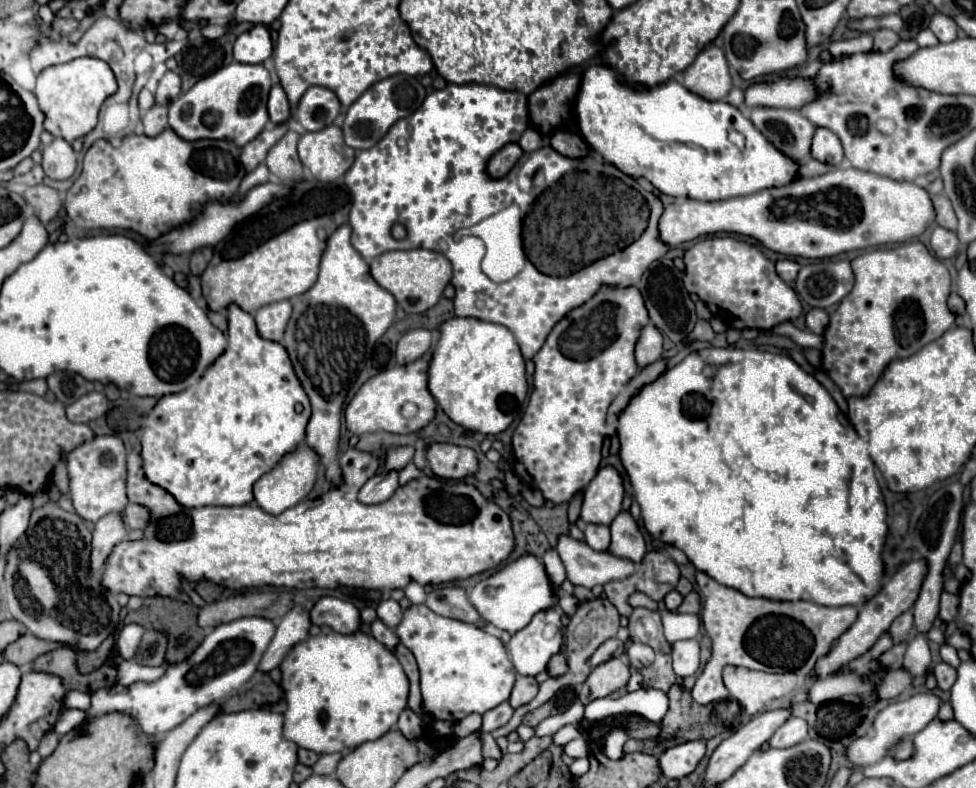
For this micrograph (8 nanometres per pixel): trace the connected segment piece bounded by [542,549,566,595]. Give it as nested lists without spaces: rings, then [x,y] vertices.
[[[548,549],[548,551],[544,553],[544,557],[542,557],[542,563],[544,563],[544,567],[546,567],[546,573],[548,573],[548,579],[550,579],[550,583],[552,583],[552,589],[554,589],[554,593],[558,595],[560,585],[562,585],[564,579],[566,579],[566,571],[564,571],[564,565],[562,565],[558,553],[556,553],[554,549]]]

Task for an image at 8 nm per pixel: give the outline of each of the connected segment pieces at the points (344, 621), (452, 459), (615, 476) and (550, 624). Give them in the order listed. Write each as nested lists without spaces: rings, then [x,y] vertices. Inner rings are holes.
[[[322,597],[312,609],[314,625],[328,625],[334,633],[352,635],[360,629],[360,611],[342,599]]]
[[[430,443],[426,459],[436,477],[464,479],[478,471],[478,455],[470,447],[458,447],[450,443]]]
[[[602,467],[592,483],[586,487],[586,499],[582,505],[582,519],[586,523],[610,525],[622,511],[624,479],[614,467]]]
[[[550,607],[536,613],[522,631],[514,633],[506,647],[520,675],[538,675],[546,669],[550,657],[560,653],[562,641],[560,611]]]

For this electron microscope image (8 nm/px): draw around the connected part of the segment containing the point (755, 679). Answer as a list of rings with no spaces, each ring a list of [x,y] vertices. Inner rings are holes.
[[[726,667],[724,685],[732,693],[732,697],[748,711],[748,715],[758,715],[768,701],[794,693],[800,681],[794,673],[770,675],[750,669]]]

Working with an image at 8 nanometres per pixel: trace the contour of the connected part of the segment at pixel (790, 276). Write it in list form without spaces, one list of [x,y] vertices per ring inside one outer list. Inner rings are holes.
[[[780,259],[778,263],[776,263],[776,273],[786,281],[786,283],[792,283],[794,281],[794,277],[798,275],[798,263],[794,263],[792,259]]]

